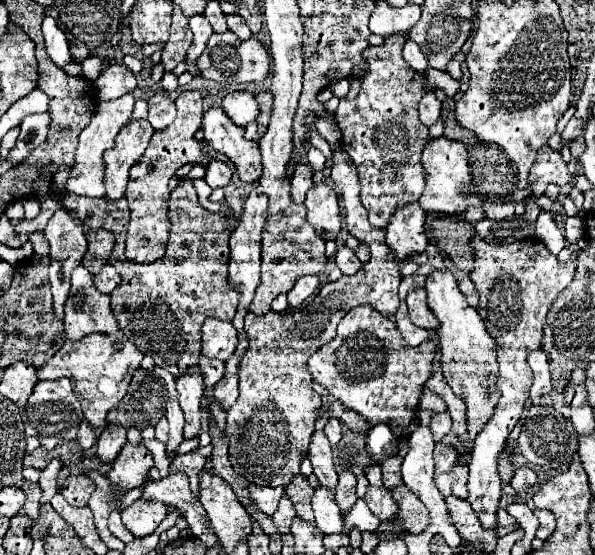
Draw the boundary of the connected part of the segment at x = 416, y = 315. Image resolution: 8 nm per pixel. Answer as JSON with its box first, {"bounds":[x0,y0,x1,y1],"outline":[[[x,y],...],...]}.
{"bounds":[407,289,437,331],"outline":[[[411,289],[411,293],[407,295],[407,305],[409,305],[409,317],[413,321],[413,325],[423,327],[427,331],[435,331],[437,329],[437,317],[433,317],[433,311],[429,309],[427,301],[425,301],[425,289]]]}

